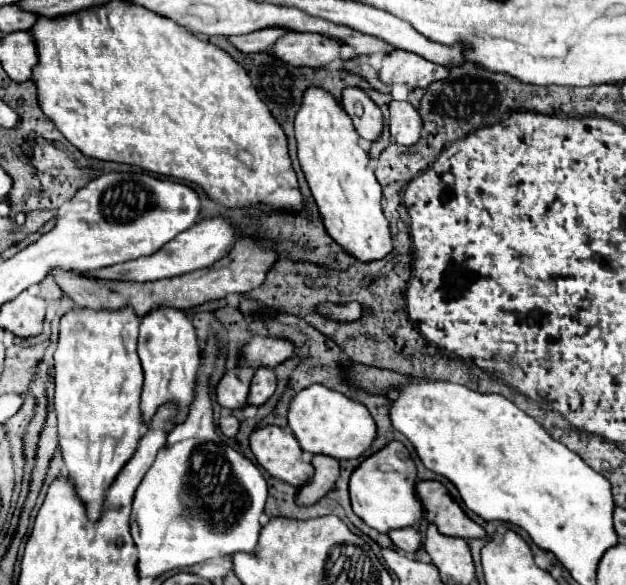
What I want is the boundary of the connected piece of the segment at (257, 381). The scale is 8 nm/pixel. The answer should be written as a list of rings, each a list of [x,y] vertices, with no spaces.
[[[257,368],[255,376],[251,380],[251,390],[249,390],[249,396],[247,396],[247,404],[249,406],[265,404],[271,398],[271,394],[275,392],[275,386],[277,386],[275,372],[271,368]]]

